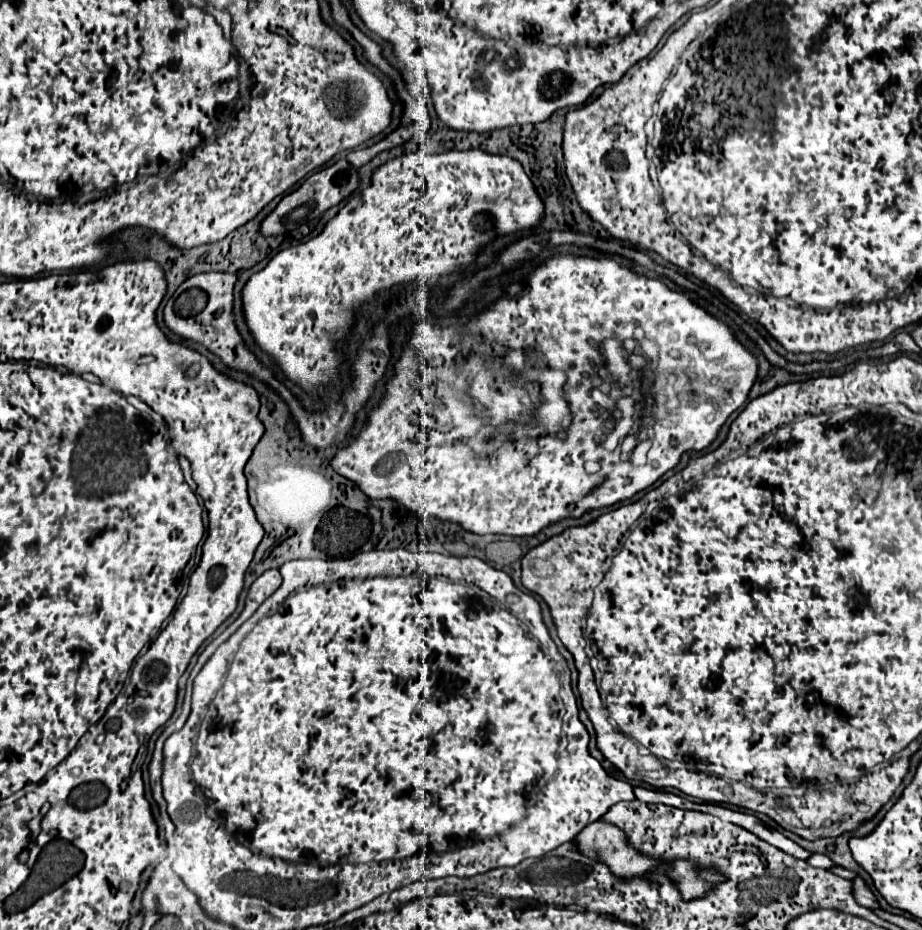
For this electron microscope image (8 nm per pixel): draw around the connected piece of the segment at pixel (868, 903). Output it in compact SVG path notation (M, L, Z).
M860 876L854 880L854 896L856 896L856 902L858 902L858 904L862 904L862 906L866 906L866 908L870 908L870 910L880 908L876 896L874 896L872 890L866 886L866 882L862 884L862 878L860 878Z

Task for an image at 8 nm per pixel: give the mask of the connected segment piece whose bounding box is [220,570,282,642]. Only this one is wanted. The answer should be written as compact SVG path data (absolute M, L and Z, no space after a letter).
M266 570L262 576L258 576L258 578L254 580L250 592L248 592L246 608L242 610L240 618L238 618L236 622L232 622L232 624L220 634L220 642L228 640L228 636L232 636L232 634L258 610L258 606L260 606L268 596L272 596L272 592L276 592L276 588L280 586L280 582L282 582L282 576L280 576L278 570Z

